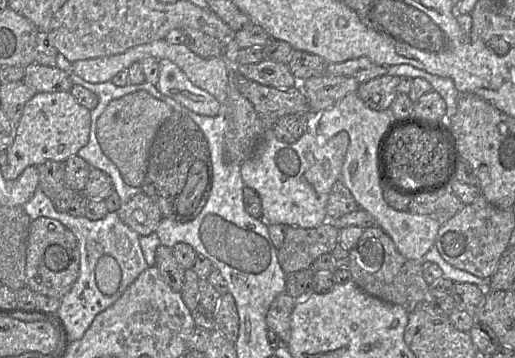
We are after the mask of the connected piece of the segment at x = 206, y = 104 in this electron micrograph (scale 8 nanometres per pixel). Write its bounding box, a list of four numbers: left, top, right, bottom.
[155,60,223,116]

